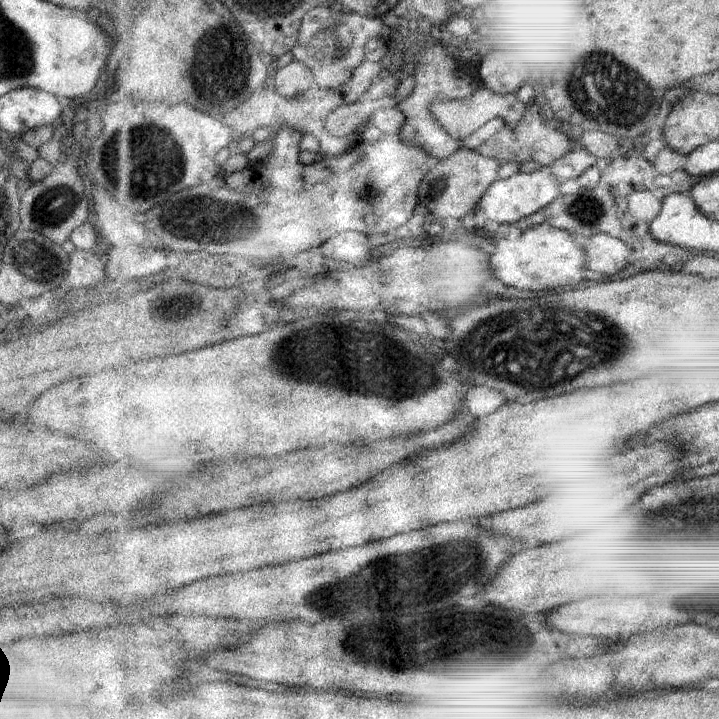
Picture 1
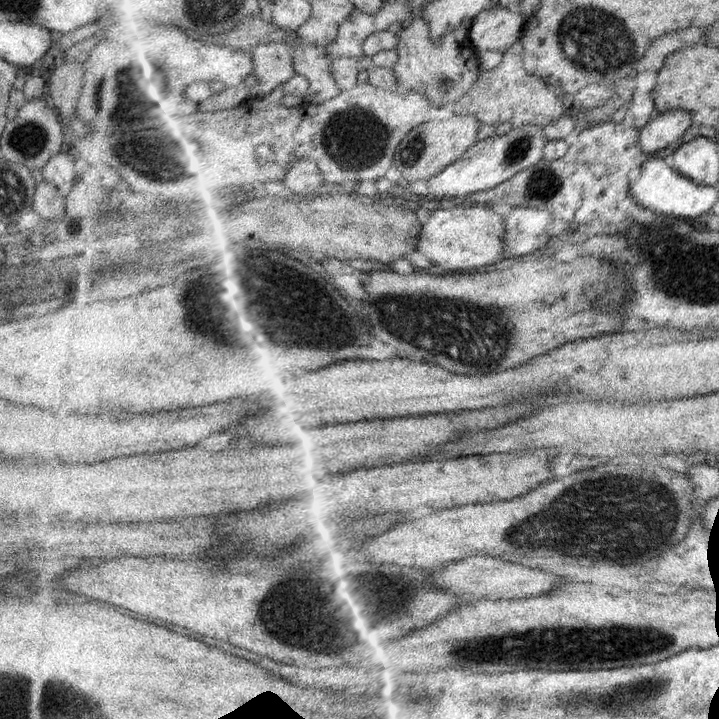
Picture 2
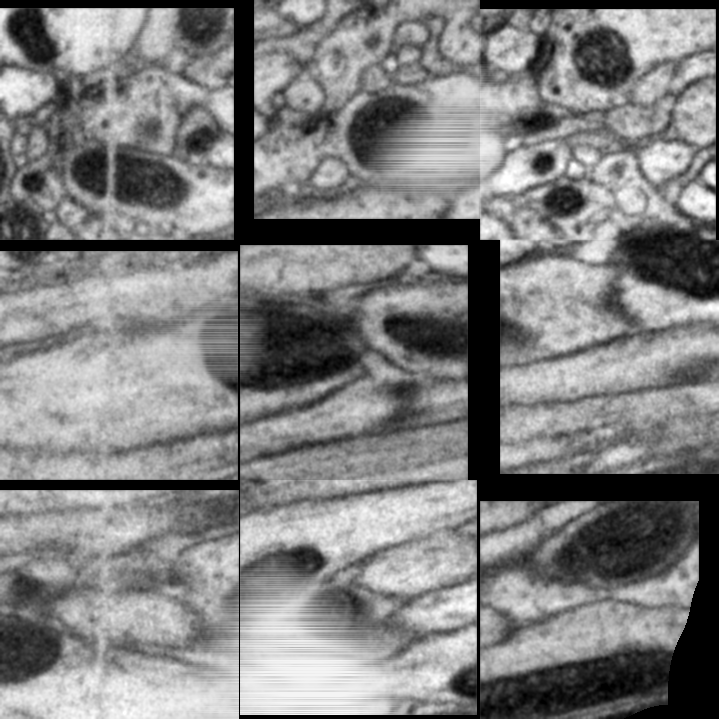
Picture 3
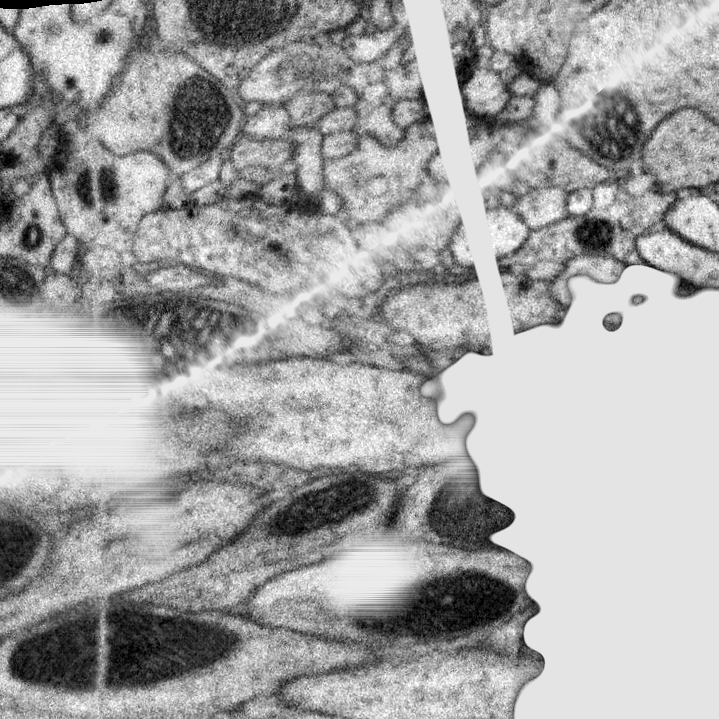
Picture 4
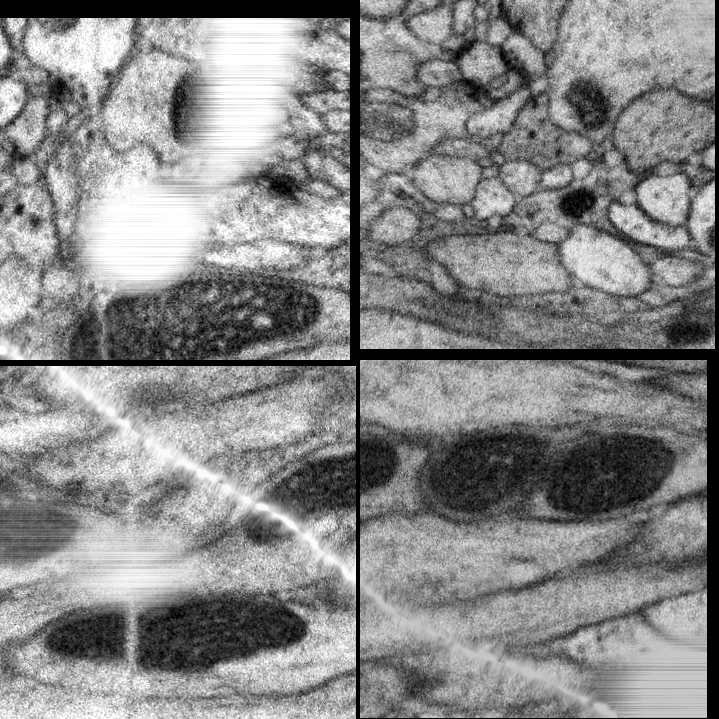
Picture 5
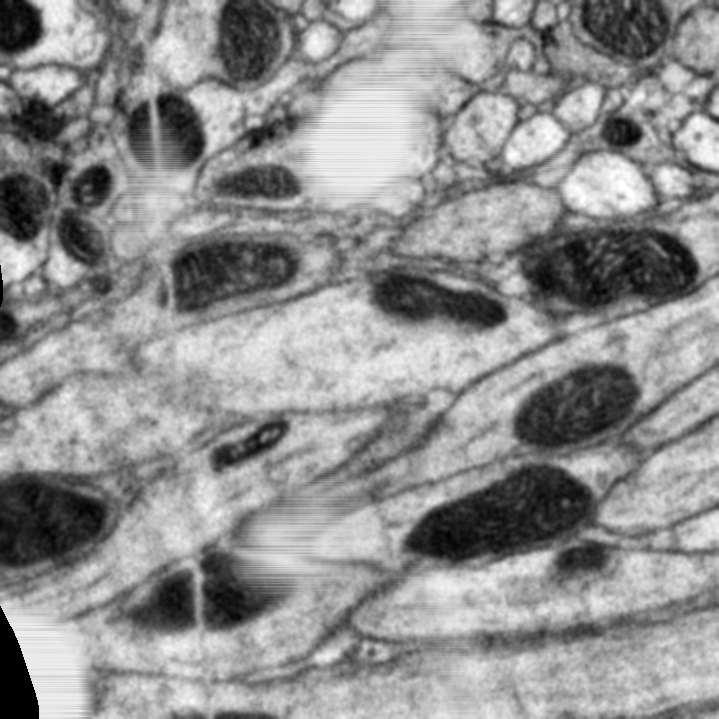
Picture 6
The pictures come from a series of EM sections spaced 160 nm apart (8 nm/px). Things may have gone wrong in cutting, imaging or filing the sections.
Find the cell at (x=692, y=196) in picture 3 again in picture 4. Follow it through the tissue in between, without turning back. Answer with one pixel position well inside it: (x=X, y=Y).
(x=667, y=252)

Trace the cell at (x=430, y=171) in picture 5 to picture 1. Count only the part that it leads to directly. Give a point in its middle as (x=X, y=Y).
(x=454, y=188)

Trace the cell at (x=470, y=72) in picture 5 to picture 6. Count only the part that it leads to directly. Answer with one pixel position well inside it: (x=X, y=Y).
(x=515, y=6)

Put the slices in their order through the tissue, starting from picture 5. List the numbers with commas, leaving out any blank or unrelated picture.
5, 4, 6, 1, 2, 3

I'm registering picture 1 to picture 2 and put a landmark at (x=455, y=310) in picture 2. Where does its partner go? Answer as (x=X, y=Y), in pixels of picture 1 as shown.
(x=505, y=336)

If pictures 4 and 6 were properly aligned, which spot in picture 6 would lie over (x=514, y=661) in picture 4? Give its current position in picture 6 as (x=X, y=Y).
(x=607, y=561)

